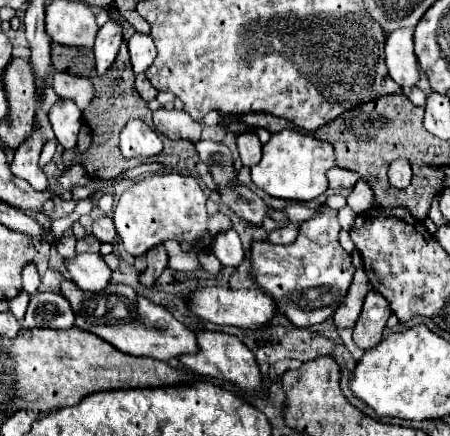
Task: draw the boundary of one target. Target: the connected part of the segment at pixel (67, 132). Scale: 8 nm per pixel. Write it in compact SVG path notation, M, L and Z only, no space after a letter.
M58 99L48 113L54 135L64 149L76 147L76 135L82 127L82 111L72 99Z

